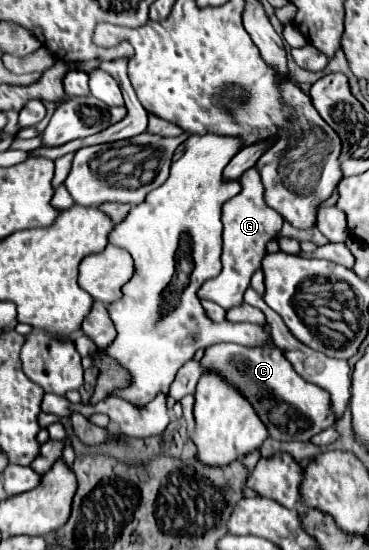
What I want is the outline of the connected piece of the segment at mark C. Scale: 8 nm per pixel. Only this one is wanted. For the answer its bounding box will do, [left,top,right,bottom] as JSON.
[202,344,336,442]

